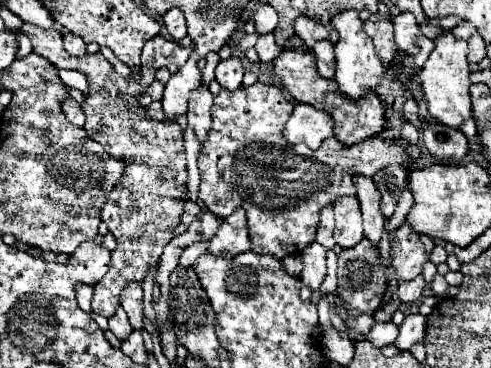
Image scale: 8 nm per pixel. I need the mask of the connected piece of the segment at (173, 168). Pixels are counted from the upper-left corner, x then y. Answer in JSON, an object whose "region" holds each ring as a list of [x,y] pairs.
{"region":[[[23,24],[21,32],[29,36],[33,44],[33,52],[49,58],[57,70],[63,68],[79,70],[91,80],[87,104],[83,104],[83,112],[87,116],[85,130],[89,138],[99,142],[109,156],[125,162],[125,172],[121,182],[107,194],[107,200],[101,208],[101,220],[107,224],[109,232],[117,238],[119,246],[111,254],[109,272],[105,274],[103,280],[99,280],[93,286],[95,294],[91,300],[93,310],[109,318],[115,314],[119,306],[119,292],[131,280],[141,282],[145,272],[159,262],[161,250],[173,238],[171,230],[179,224],[179,216],[183,214],[183,204],[179,202],[187,198],[185,196],[187,166],[185,166],[181,128],[177,122],[157,122],[147,118],[145,108],[137,102],[135,96],[153,82],[157,68],[169,64],[181,66],[185,58],[189,58],[193,44],[179,46],[175,40],[155,36],[143,47],[143,62],[141,62],[143,80],[131,82],[129,78],[119,76],[101,52],[85,54],[81,58],[67,54],[61,42],[61,32],[55,32],[51,28],[43,30],[33,24]]]}

